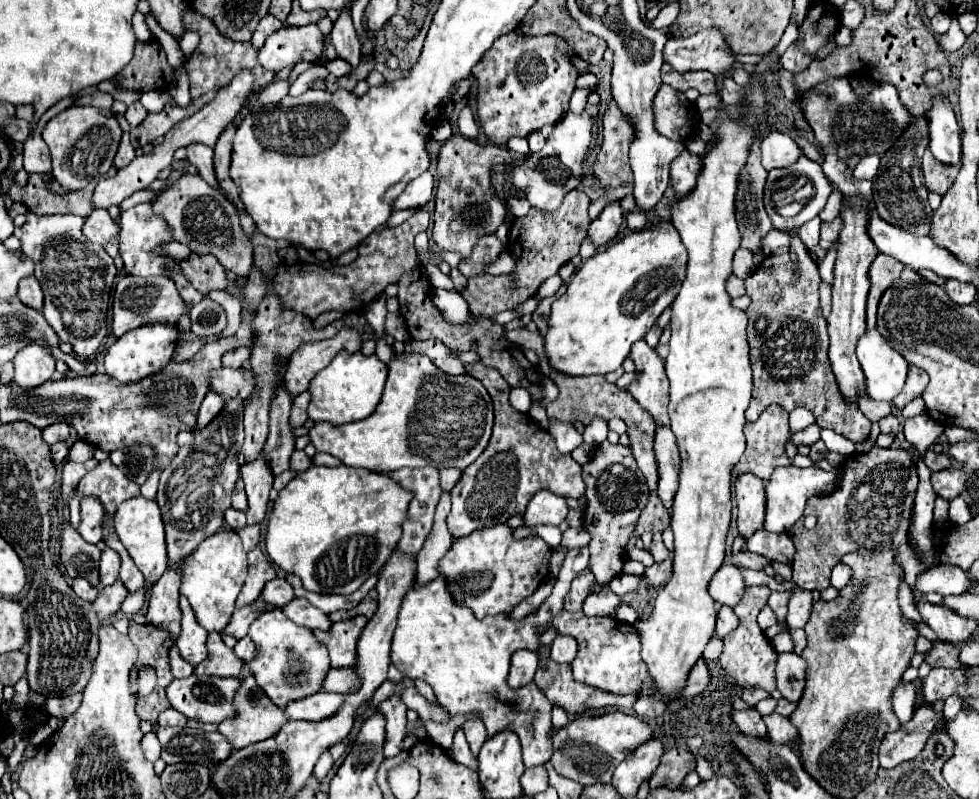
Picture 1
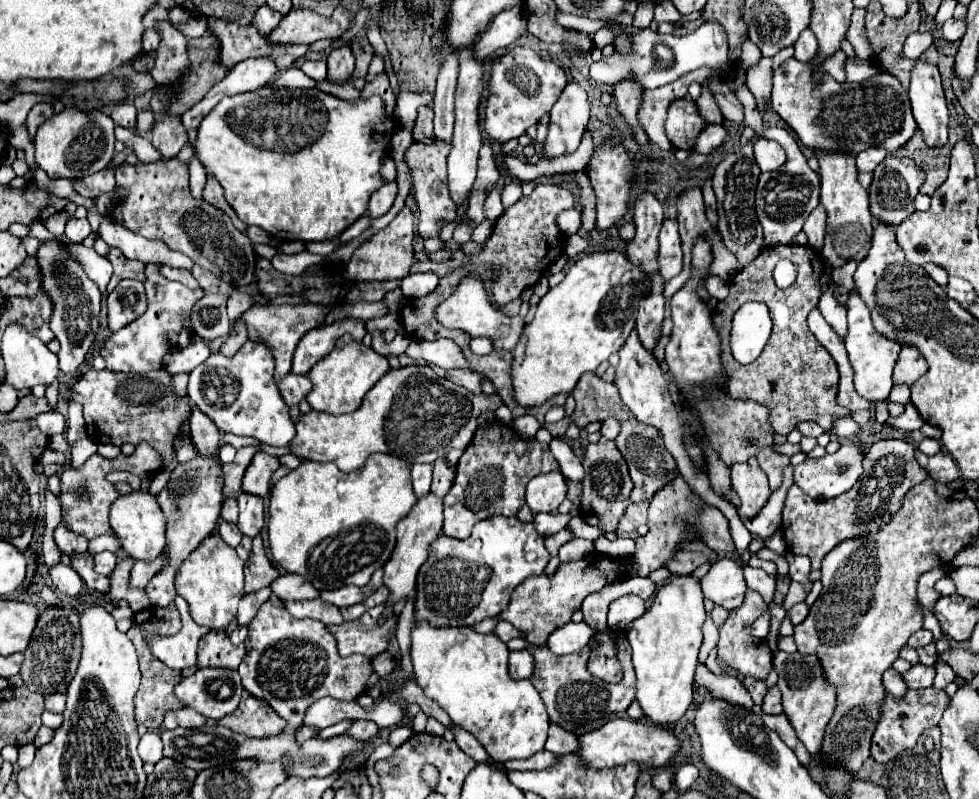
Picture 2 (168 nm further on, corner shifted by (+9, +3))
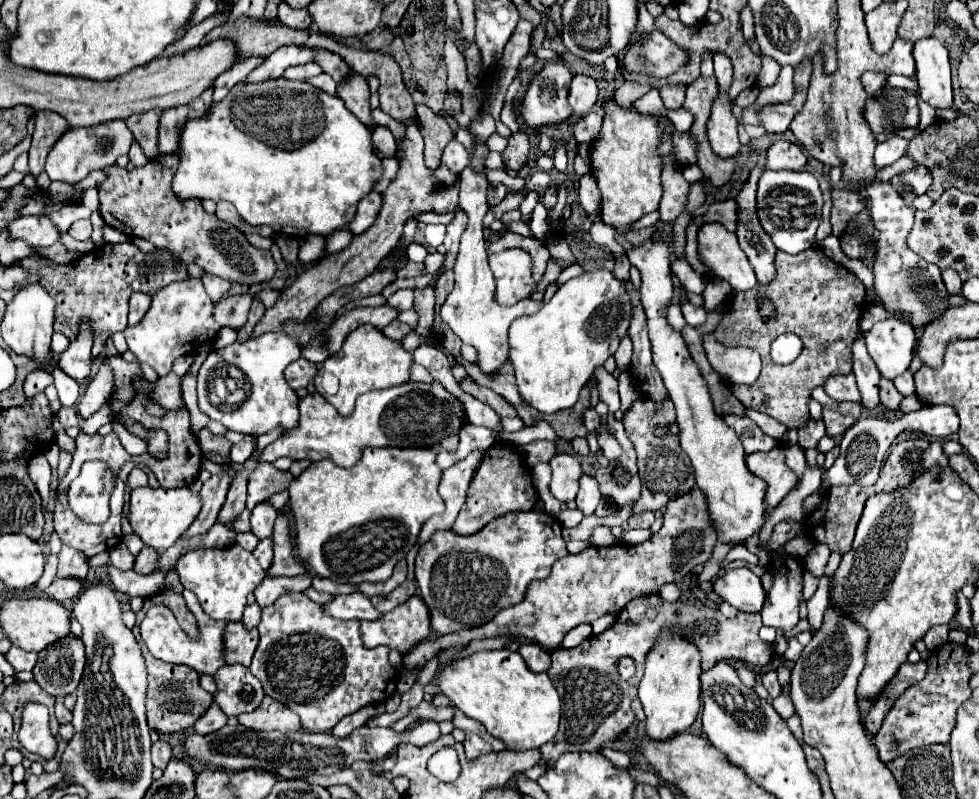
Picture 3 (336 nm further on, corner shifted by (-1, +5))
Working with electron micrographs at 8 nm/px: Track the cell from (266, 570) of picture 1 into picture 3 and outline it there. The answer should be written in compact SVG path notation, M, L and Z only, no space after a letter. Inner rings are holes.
M279 514L273 530L273 564L267 570L267 576L299 576L305 574L305 566L297 564L293 558L291 538L289 538L289 516Z

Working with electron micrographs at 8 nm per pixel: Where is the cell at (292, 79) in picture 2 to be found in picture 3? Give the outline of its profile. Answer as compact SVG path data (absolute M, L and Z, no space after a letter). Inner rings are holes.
M319 74L319 76L313 76L313 78L309 78L307 80L309 84L313 84L315 88L321 88L323 92L327 92L327 94L335 94L335 80L329 76L329 74Z

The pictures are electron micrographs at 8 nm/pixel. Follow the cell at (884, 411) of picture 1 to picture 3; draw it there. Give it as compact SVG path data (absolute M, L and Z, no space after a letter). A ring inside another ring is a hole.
M853 374L829 378L825 382L825 390L837 402L861 402L861 394L859 394L859 388L855 384Z

